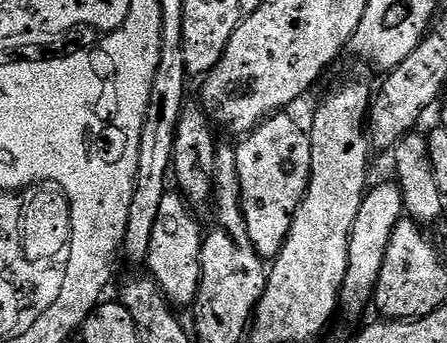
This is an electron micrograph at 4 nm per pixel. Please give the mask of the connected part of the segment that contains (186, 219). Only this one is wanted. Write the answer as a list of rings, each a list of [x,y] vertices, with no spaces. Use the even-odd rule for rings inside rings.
[[[169,193],[161,197],[161,205],[157,208],[157,221],[153,224],[153,241],[149,241],[146,270],[155,284],[163,290],[164,295],[171,300],[176,308],[190,308],[199,292],[201,281],[201,253],[203,252],[204,232],[199,231],[199,223],[195,220],[196,212],[190,203],[178,193]]]

